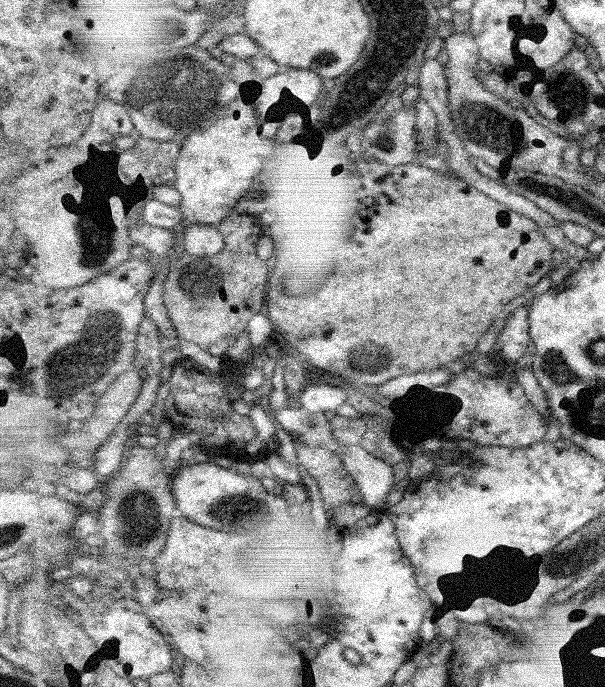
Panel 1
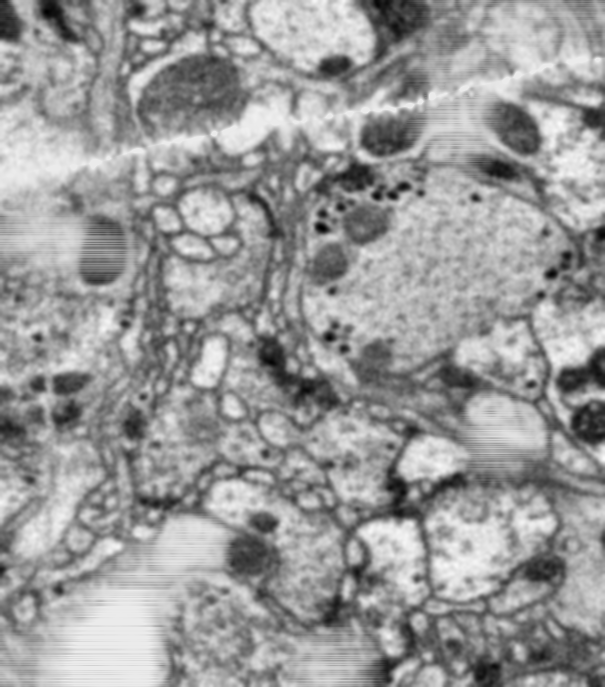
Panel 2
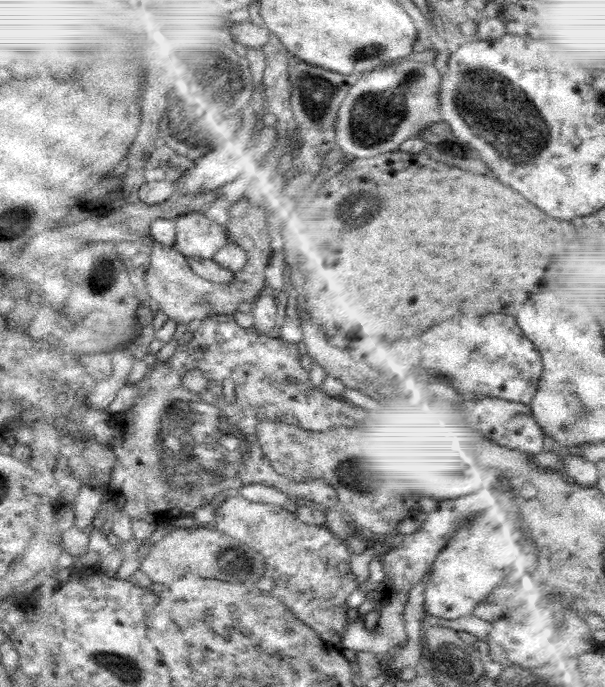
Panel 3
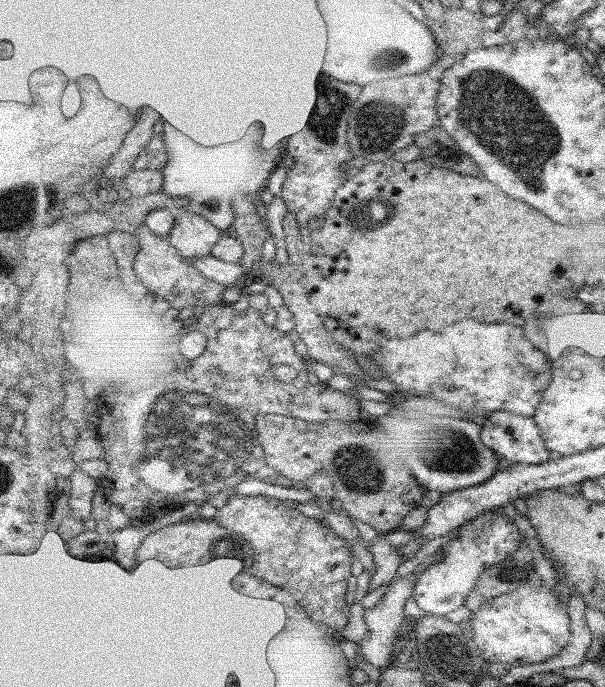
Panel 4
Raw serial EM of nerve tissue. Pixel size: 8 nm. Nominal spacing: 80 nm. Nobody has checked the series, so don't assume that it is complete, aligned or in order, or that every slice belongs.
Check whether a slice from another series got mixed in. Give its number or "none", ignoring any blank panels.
none

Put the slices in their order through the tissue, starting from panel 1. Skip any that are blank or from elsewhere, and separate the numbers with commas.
1, 2, 3, 4

